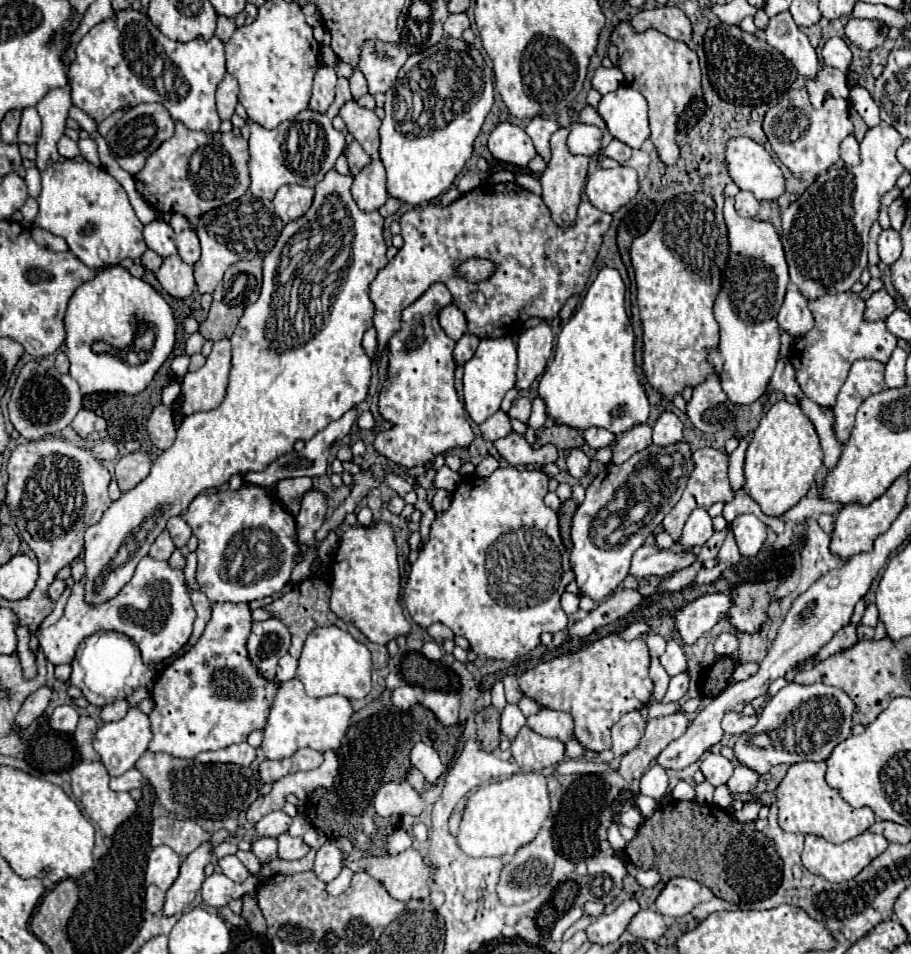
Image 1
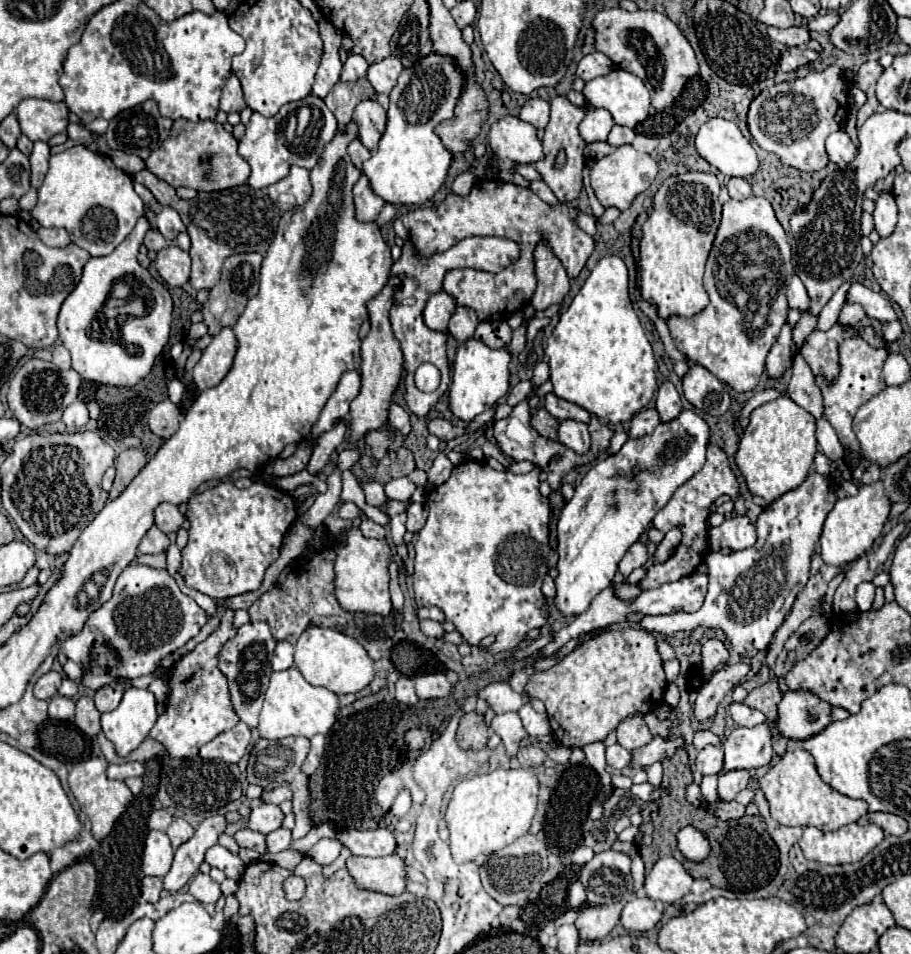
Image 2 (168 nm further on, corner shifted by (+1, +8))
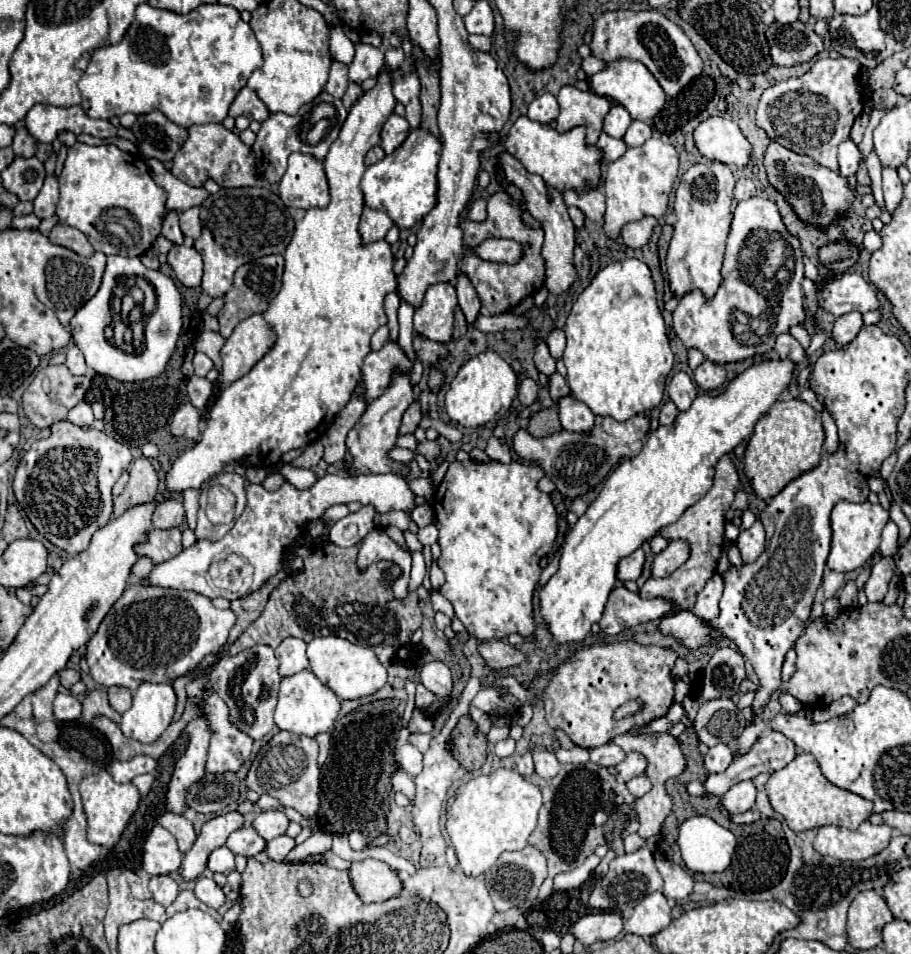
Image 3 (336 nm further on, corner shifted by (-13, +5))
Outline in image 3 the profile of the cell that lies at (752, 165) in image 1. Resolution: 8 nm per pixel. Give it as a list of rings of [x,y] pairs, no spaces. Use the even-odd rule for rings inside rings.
[[[726,118],[704,120],[694,132],[694,142],[698,152],[712,162],[734,164],[738,168],[750,164],[752,144],[742,134],[740,126],[732,120]]]

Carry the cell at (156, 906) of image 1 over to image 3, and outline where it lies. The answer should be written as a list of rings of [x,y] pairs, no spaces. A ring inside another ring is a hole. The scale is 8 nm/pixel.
[[[154,876],[150,880],[150,892],[152,898],[162,904],[162,906],[170,906],[176,900],[178,894],[178,884],[172,876]]]

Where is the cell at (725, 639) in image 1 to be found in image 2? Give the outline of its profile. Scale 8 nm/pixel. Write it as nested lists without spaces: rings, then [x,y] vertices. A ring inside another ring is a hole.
[[[708,639],[702,645],[702,675],[708,679],[720,665],[728,661],[728,649],[718,639]]]

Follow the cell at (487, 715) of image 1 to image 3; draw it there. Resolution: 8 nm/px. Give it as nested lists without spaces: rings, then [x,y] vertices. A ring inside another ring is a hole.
[[[462,716],[458,726],[452,732],[452,746],[456,750],[456,758],[470,772],[482,768],[488,756],[488,738],[476,726],[470,716]]]

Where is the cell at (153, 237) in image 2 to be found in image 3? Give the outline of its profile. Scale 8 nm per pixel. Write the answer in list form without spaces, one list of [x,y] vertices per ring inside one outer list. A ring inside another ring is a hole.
[[[170,212],[168,218],[164,218],[162,236],[168,238],[172,244],[182,244],[184,242],[184,236],[182,236],[180,226],[178,226],[178,214],[176,212]]]

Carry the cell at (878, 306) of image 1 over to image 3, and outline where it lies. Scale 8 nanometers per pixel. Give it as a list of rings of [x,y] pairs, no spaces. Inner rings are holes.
[[[850,312],[850,314],[844,314],[840,316],[836,322],[834,322],[834,330],[832,330],[832,338],[836,340],[836,344],[848,344],[852,342],[860,328],[864,326],[862,322],[862,314],[860,312]]]

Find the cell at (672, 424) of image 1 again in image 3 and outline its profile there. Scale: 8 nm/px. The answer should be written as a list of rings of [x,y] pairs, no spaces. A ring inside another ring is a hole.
[[[676,372],[670,380],[670,386],[668,386],[668,394],[670,394],[670,400],[676,404],[676,408],[680,412],[686,412],[688,406],[694,402],[694,398],[698,396],[698,390],[696,390],[696,384],[690,380],[688,374],[684,372]]]

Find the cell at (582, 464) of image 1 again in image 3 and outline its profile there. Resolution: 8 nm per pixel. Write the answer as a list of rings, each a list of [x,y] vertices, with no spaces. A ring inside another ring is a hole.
[[[566,396],[558,402],[558,414],[562,428],[568,432],[590,432],[596,418],[584,402],[578,402],[572,396]]]

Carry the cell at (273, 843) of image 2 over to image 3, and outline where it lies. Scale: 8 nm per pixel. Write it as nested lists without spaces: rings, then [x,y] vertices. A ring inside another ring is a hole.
[[[284,834],[284,836],[278,836],[278,838],[274,838],[274,840],[270,840],[268,844],[266,844],[266,852],[268,852],[268,856],[272,858],[272,860],[284,860],[286,858],[286,854],[292,850],[296,846],[296,842],[294,842],[294,838],[290,838],[288,834]]]

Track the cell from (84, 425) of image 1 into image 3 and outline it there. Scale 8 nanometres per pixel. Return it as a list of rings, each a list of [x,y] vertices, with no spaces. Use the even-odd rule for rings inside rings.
[[[80,402],[78,406],[74,406],[70,412],[68,412],[68,420],[76,426],[90,426],[94,422],[94,412],[90,408],[90,404],[86,402]]]

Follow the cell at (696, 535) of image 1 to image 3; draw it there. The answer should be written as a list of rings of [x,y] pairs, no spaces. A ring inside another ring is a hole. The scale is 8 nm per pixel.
[[[674,540],[668,544],[668,548],[664,552],[660,552],[654,558],[652,564],[652,576],[668,576],[674,570],[678,570],[686,560],[690,558],[690,546],[686,540]]]

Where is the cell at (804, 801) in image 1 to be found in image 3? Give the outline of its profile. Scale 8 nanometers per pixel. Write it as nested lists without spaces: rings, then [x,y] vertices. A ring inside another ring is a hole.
[[[798,754],[788,766],[774,772],[766,782],[766,792],[772,808],[784,816],[794,832],[820,828],[820,826],[844,826],[856,830],[872,814],[872,802],[858,794],[842,790],[826,780],[816,758],[812,754]]]

